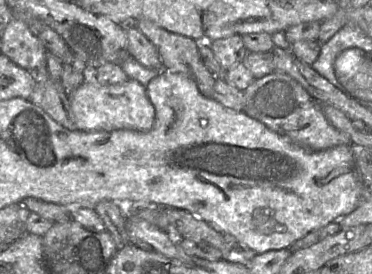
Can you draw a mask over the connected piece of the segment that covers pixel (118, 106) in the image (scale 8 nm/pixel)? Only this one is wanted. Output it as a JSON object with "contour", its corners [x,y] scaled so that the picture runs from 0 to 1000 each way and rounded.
{"contour":[[[231,241],[218,310],[183,350],[212,474],[304,478],[349,471],[376,482],[401,478],[417,445],[417,394],[401,369],[390,318],[363,288],[344,285],[328,307],[272,310],[261,296],[258,252]]]}

